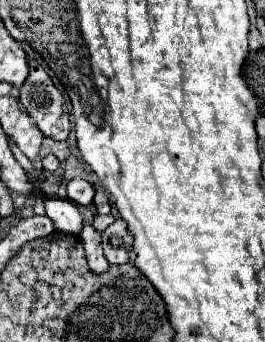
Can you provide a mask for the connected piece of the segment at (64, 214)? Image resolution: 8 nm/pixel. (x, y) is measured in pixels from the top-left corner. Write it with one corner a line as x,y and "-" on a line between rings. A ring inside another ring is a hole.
40,195
44,207
46,207
46,215
54,221
54,229
60,233
68,233
68,235
78,235
82,229
82,215
78,211
78,207
74,203
70,203
68,199
52,199
46,195

